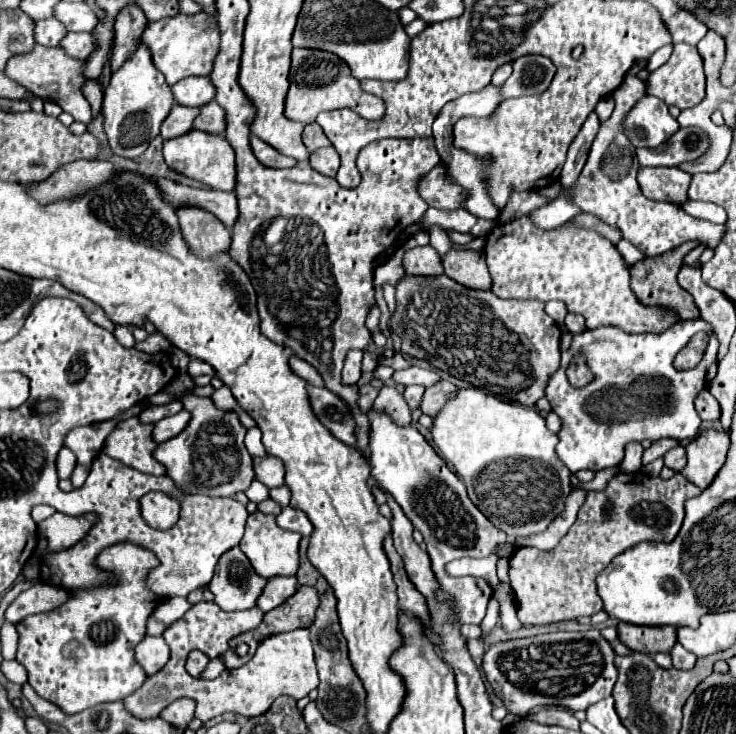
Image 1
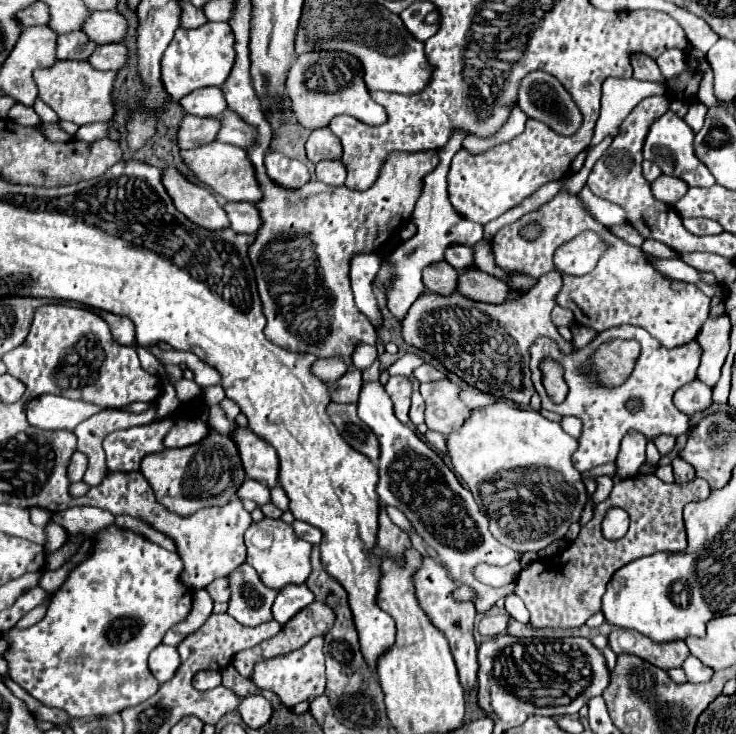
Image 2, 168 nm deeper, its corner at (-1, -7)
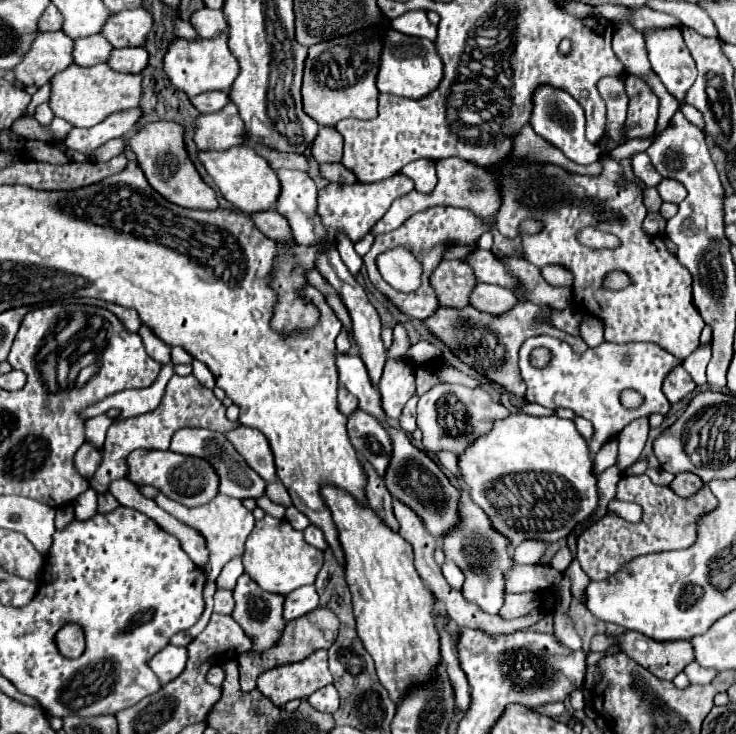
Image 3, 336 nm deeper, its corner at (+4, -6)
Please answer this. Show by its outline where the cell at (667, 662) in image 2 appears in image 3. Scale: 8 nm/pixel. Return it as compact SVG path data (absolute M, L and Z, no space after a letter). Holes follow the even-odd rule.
M627 630L619 636L607 636L607 634L597 634L591 640L591 652L607 652L609 648L619 646L629 658L633 658L635 662L639 662L643 668L647 668L651 674L663 678L663 680L673 680L695 656L693 656L693 648L687 640L671 640L671 642L657 642L651 640L649 636L643 636L639 632Z

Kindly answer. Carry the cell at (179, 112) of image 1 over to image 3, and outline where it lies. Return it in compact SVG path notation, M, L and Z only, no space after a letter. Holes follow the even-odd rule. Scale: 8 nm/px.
M229 102L223 110L199 116L195 120L193 142L197 150L225 150L241 144L241 134L245 132L243 120L233 102Z

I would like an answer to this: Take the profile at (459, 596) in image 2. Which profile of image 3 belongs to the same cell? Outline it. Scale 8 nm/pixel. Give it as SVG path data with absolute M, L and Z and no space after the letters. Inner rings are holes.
M445 560L445 562L441 564L441 572L443 572L443 576L445 576L445 580L447 580L447 584L449 584L451 588L455 588L455 590L461 590L461 588L463 588L465 574L459 572L459 568L457 568L455 562Z

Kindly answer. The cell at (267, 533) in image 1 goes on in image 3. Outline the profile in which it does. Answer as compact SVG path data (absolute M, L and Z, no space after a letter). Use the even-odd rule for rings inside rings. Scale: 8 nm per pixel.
M265 514L265 518L259 520L253 532L247 536L243 568L267 592L287 596L299 586L313 584L321 566L323 566L323 552L309 546L303 540L303 534L297 532L287 520L277 520Z

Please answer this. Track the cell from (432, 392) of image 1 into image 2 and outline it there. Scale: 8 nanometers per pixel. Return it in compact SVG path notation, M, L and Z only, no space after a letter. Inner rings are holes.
M464 389L462 391L462 401L470 407L470 409L476 409L476 407L488 407L488 405L494 405L496 399L492 395L486 395L478 389Z

